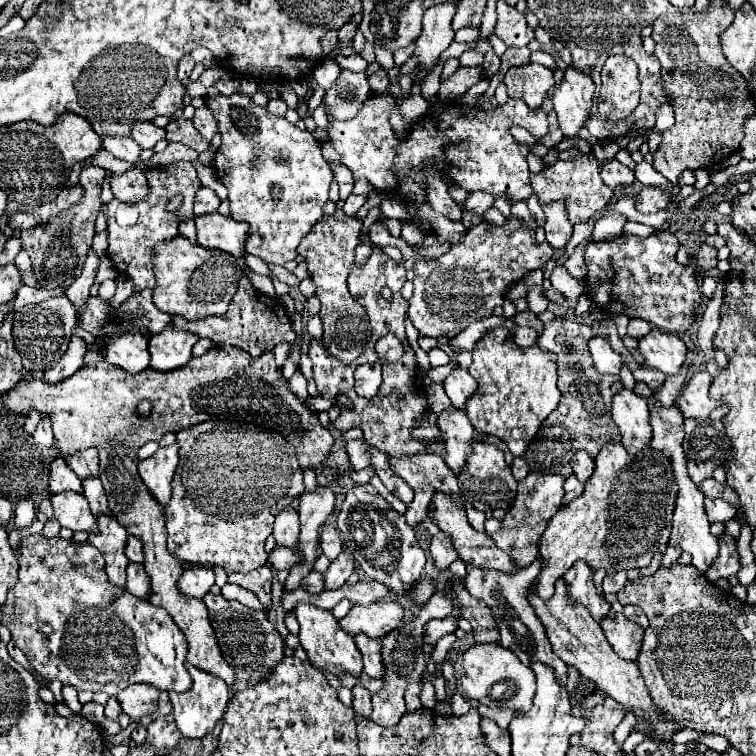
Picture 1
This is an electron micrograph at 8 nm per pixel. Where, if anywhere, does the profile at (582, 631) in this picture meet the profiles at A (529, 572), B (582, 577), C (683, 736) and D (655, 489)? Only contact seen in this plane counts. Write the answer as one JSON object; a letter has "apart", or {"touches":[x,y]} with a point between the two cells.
{"A":{"touches":[545,631]},"B":{"touches":[578,603]},"C":{"touches":[672,734]},"D":{"touches":[551,596]}}

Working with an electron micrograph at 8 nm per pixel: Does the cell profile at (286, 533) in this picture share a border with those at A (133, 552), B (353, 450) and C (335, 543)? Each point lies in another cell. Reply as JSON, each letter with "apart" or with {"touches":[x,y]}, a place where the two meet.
{"A":"apart","B":"apart","C":"apart"}

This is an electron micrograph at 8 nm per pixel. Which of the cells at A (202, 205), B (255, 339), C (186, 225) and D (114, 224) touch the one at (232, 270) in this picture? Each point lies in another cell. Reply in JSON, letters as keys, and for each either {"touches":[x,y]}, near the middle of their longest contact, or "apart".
{"A":"apart","B":{"touches":[210,315]},"C":{"touches":[187,238]},"D":{"touches":[152,255]}}

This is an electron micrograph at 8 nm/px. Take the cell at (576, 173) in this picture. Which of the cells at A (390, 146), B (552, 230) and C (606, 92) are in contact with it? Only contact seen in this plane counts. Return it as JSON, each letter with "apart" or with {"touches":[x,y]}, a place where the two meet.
{"A":{"touches":[530,183]},"B":{"touches":[564,208]},"C":"apart"}

